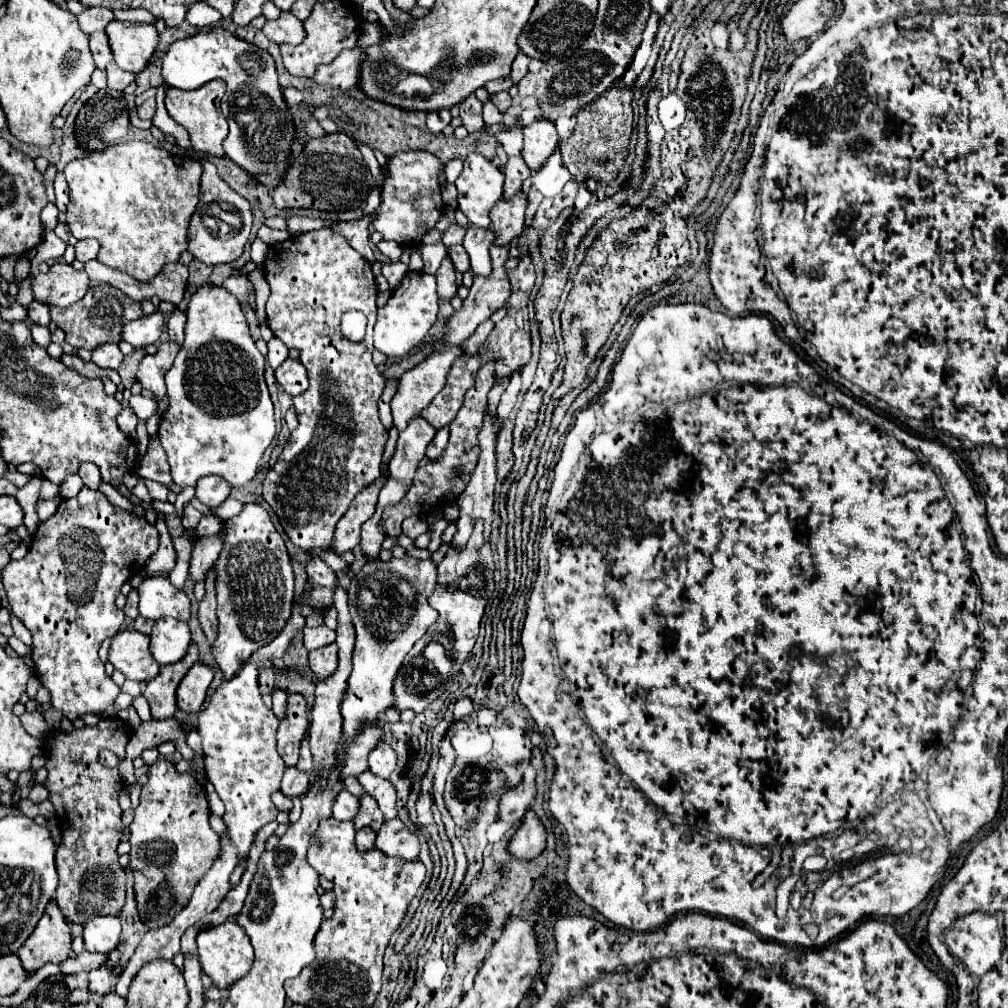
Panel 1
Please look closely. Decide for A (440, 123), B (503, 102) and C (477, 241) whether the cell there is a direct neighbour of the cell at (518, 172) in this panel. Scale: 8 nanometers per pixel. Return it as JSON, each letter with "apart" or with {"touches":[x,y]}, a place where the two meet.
{"A":"apart","B":"apart","C":"apart"}

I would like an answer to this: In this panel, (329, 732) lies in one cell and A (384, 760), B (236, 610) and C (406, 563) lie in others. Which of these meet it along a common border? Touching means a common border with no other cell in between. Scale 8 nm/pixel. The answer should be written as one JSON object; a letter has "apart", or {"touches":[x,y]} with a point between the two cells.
{"A":"apart","B":"apart","C":{"touches":[351,663]}}

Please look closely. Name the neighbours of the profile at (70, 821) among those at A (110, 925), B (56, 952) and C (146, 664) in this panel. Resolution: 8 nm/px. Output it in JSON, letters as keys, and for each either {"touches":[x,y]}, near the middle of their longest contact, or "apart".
{"A":{"touches":[99,916]},"B":{"touches":[59,908]},"C":"apart"}

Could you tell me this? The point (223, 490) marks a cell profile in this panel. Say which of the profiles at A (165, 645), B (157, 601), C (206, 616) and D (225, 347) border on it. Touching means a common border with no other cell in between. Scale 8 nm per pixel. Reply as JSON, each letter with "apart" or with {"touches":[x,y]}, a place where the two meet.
{"A":"apart","B":"apart","C":"apart","D":{"touches":[217,477]}}

